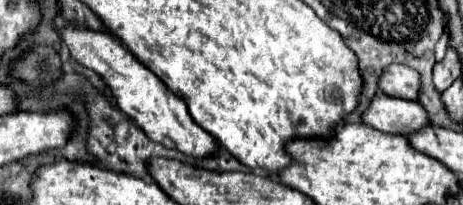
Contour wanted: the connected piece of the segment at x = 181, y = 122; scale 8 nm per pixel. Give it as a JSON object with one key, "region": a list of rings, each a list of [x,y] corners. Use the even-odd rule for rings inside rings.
{"region":[[[66,26],[58,32],[64,44],[70,48],[72,58],[76,58],[86,68],[96,70],[106,80],[106,84],[112,88],[112,94],[120,110],[130,118],[134,118],[134,122],[142,126],[142,132],[150,140],[166,148],[174,148],[192,158],[206,158],[206,154],[214,154],[214,146],[218,146],[218,142],[192,120],[186,102],[176,98],[154,72],[142,66],[142,62],[138,62],[134,54],[120,44],[116,36],[104,32],[92,32],[88,28],[78,26]]]}

